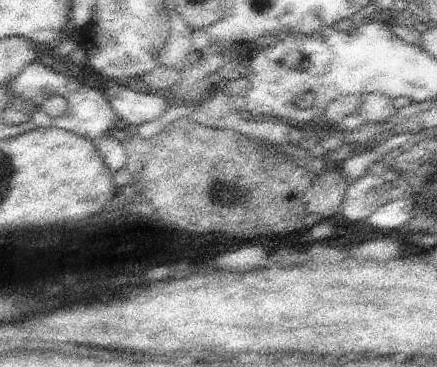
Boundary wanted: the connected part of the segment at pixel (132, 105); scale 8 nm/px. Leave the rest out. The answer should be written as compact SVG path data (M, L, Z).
M106 85L104 99L124 125L144 125L156 121L170 109L170 101L164 93L138 93L120 85Z

